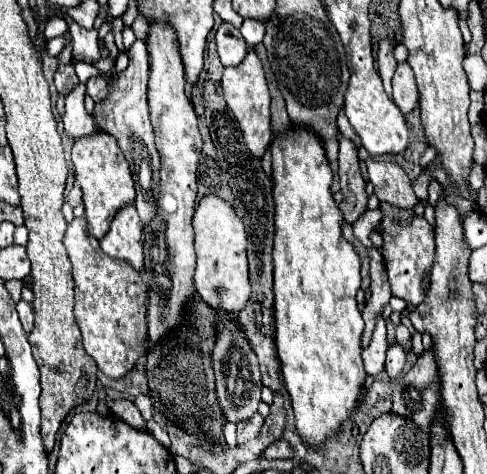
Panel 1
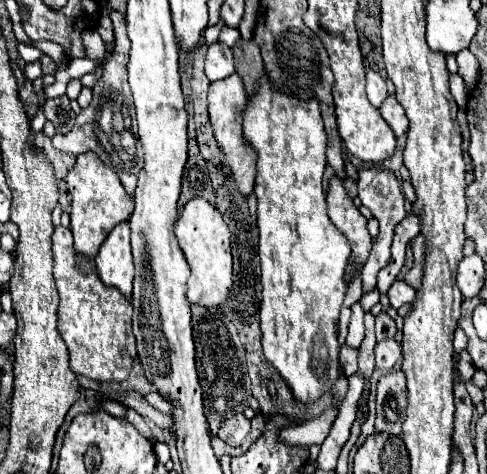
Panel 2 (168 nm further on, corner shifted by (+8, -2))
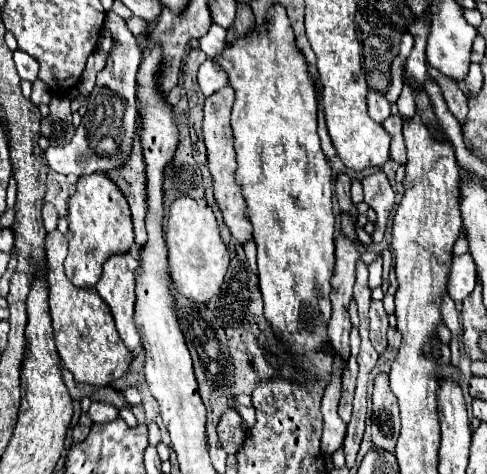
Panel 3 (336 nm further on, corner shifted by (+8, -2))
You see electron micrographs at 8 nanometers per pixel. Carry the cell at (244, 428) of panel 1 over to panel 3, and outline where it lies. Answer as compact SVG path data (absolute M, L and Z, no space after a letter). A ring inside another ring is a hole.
M228 408L220 416L220 422L218 422L218 440L220 440L222 448L228 454L236 454L238 448L242 446L242 442L244 442L244 434L246 432L240 428L240 424L242 424L242 418L232 408Z

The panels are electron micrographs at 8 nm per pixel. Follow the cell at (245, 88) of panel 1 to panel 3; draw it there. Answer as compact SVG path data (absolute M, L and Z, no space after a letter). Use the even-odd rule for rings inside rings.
M224 86L214 96L206 98L204 104L204 124L202 124L202 138L206 144L206 158L208 158L208 170L212 174L214 182L214 198L222 210L224 224L228 226L234 240L238 240L242 246L252 238L252 224L244 216L244 198L240 196L240 186L234 180L236 170L236 152L232 148L232 128L230 128L230 108L234 104L234 92L230 86Z

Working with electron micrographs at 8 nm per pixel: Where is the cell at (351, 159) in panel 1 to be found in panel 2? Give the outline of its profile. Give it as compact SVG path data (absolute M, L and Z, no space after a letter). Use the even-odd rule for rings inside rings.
M336 174L330 178L328 216L336 224L336 228L348 238L348 242L352 246L350 266L348 266L348 274L346 274L346 280L350 280L352 262L358 262L358 264L366 262L366 258L370 254L370 246L372 246L372 236L366 228L366 218L362 216L362 212L354 206L352 198L348 196L348 192L344 188L344 180Z

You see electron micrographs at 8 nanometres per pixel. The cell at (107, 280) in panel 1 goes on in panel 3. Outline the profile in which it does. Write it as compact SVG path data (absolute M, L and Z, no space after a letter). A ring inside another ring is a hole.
M58 230L46 234L46 264L48 264L48 304L54 328L54 342L60 360L72 372L78 382L92 386L108 386L112 380L122 378L128 372L132 354L124 348L116 326L112 324L112 314L108 312L104 300L94 290L76 288L64 271L68 240Z

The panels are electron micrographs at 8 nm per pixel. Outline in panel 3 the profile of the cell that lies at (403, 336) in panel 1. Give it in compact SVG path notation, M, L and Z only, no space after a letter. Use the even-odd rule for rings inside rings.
M372 300L372 306L370 306L370 340L372 340L378 354L386 352L386 344L388 344L386 330L388 330L388 314L386 314L380 300Z

